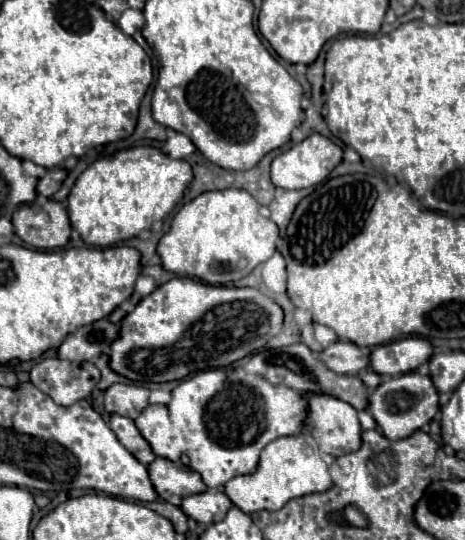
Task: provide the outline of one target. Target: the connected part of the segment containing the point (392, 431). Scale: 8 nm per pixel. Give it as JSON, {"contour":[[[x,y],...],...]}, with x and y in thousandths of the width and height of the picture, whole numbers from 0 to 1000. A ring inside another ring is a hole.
{"contour":[[[871,691],[858,698],[841,698],[832,706],[824,706],[798,731],[794,731],[794,746],[789,746],[789,761],[802,769],[811,791],[819,794],[819,802],[841,813],[867,813],[880,809],[884,802],[892,802],[897,794],[905,794],[910,787],[918,787],[944,761],[944,731],[940,720],[931,717],[931,706],[923,694],[905,694],[905,691]]]}

